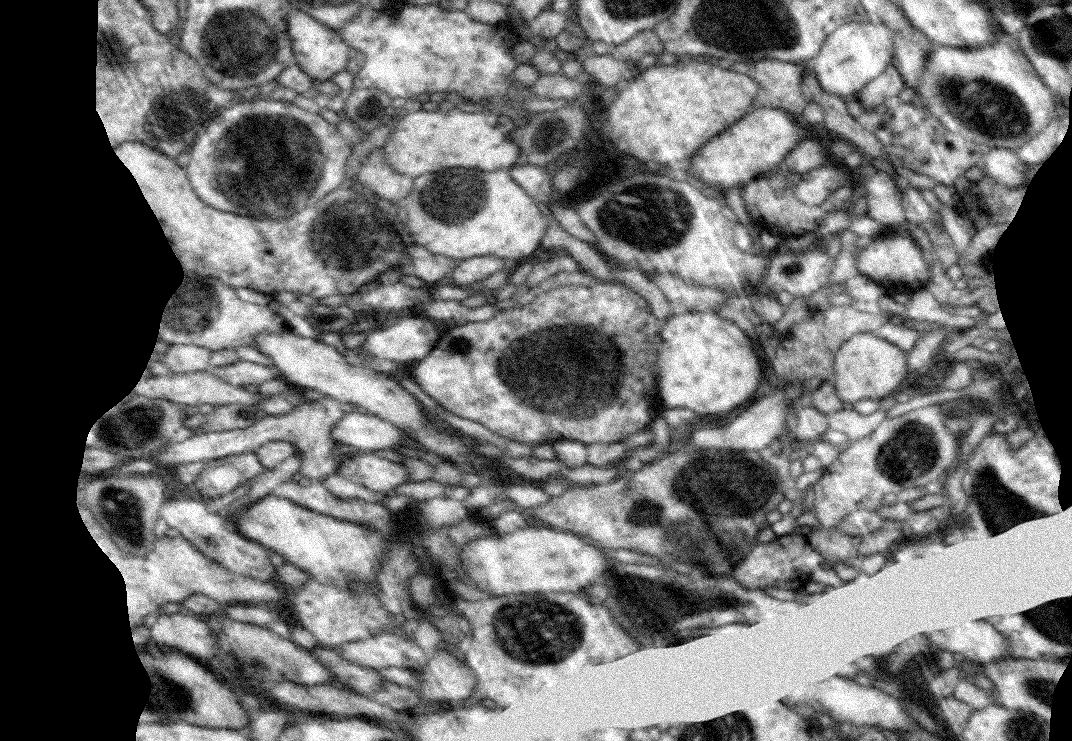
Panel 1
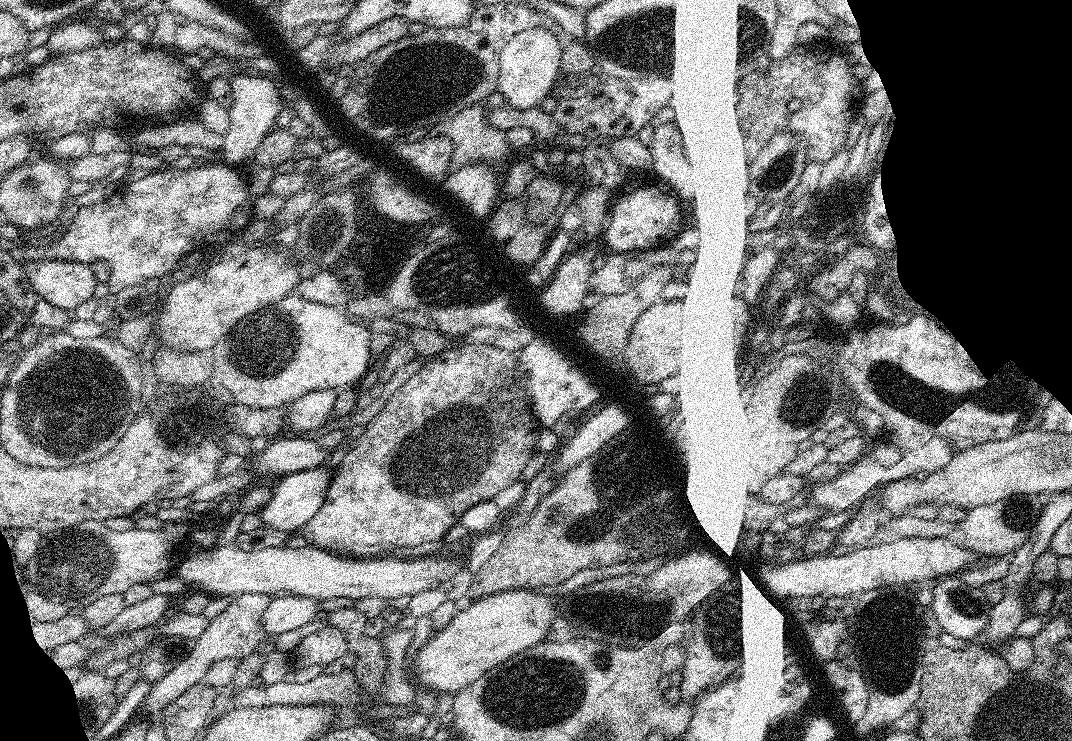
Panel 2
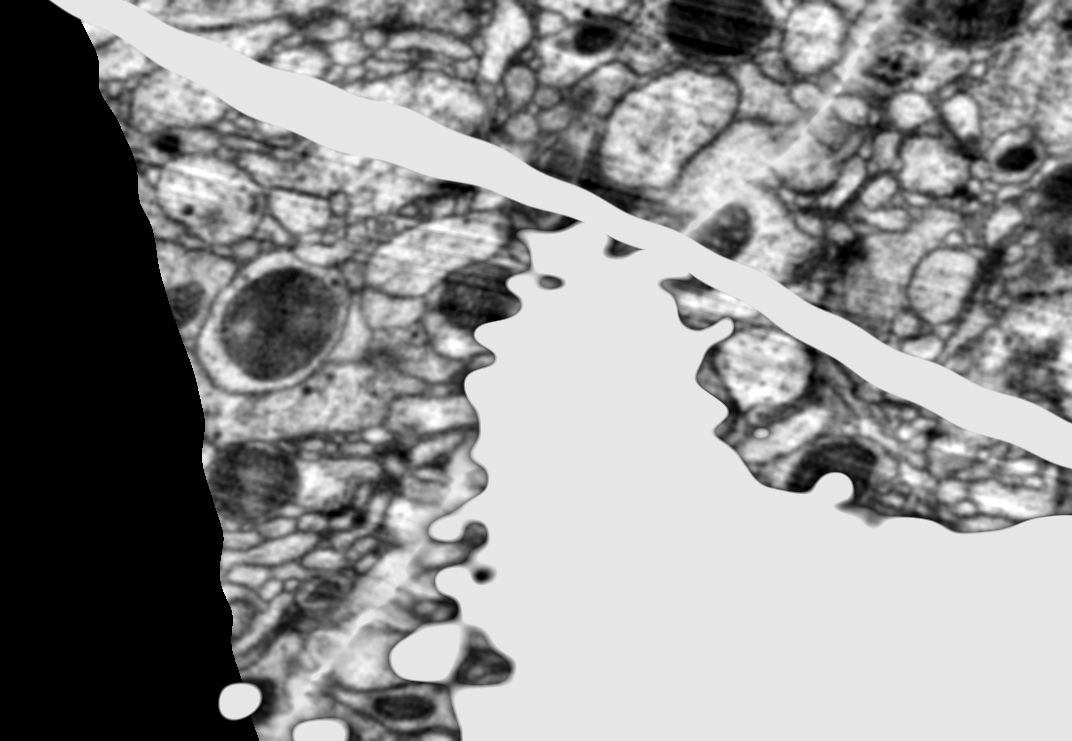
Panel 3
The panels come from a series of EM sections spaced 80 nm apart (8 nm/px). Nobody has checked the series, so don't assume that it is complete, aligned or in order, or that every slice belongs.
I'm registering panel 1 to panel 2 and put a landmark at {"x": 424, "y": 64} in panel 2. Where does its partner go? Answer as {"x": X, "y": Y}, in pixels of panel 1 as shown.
{"x": 753, "y": 4}

